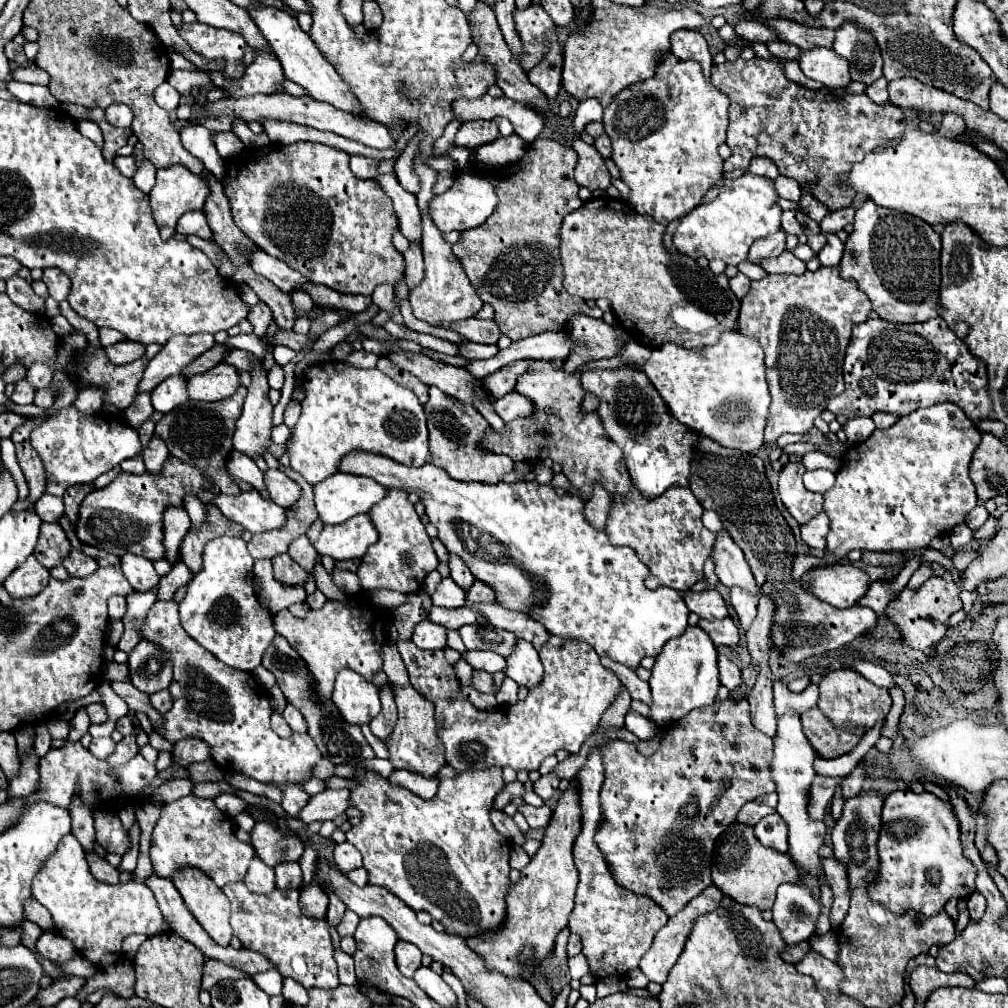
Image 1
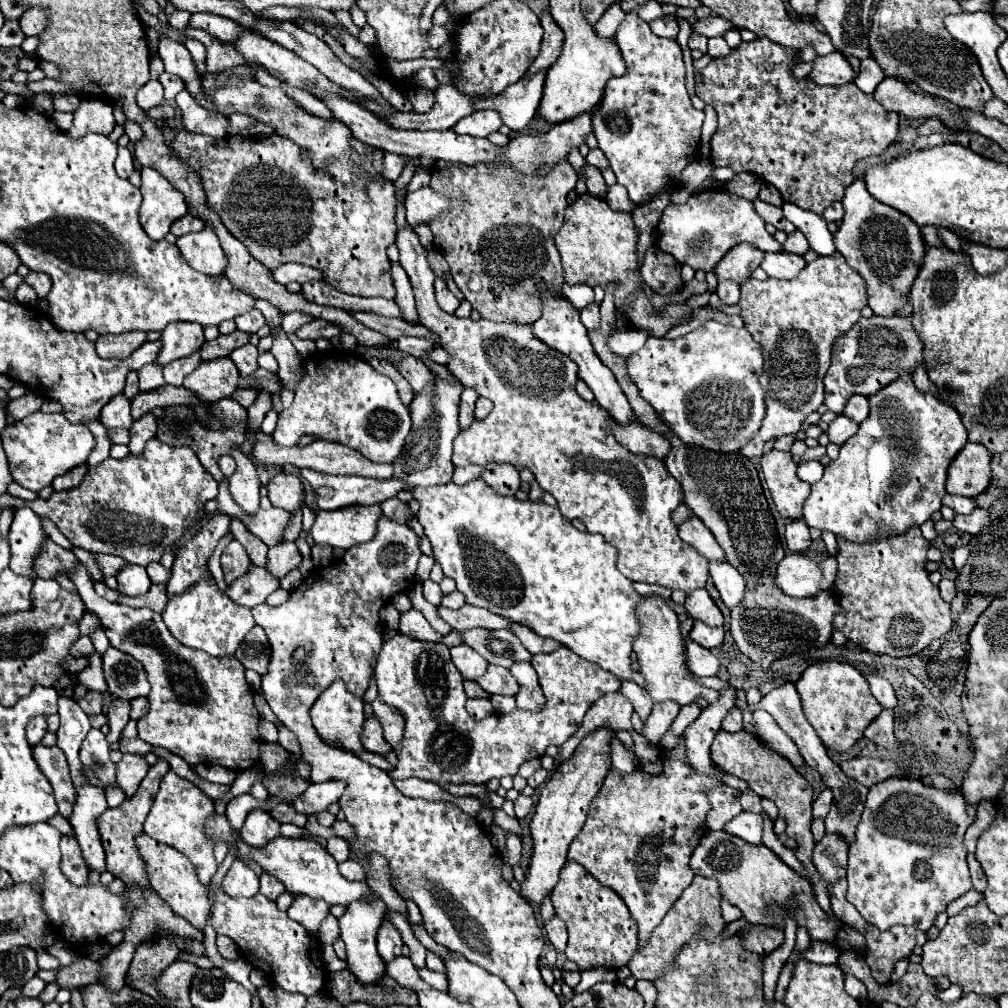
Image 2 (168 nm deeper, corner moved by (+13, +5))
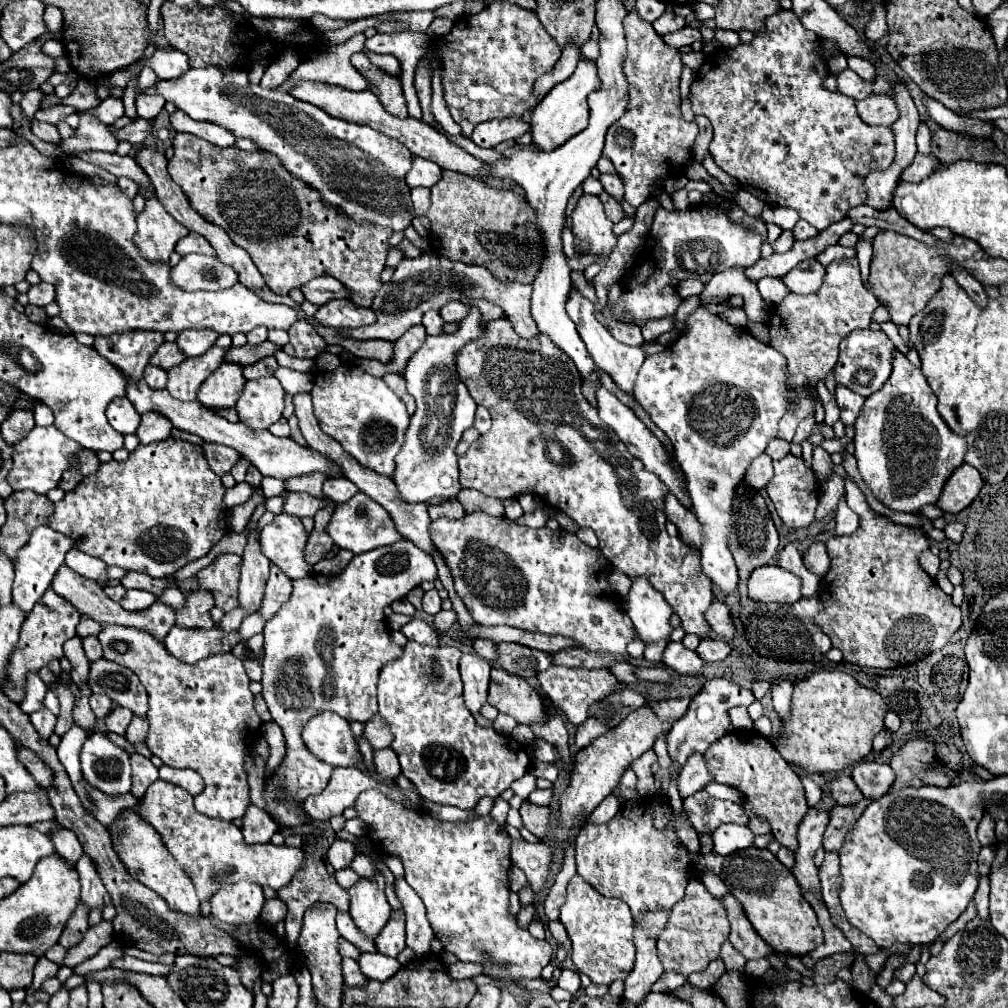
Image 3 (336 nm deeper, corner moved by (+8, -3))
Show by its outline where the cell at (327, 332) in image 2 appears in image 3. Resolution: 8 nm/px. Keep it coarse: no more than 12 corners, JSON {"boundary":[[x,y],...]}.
{"boundary":[[425,252],[401,260],[353,340],[395,342],[447,300],[485,298],[537,336],[531,284]]}

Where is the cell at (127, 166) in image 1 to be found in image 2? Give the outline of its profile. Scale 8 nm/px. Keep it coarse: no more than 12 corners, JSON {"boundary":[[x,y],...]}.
{"boundary":[[118,148],[116,174],[128,178],[132,174],[132,154]]}

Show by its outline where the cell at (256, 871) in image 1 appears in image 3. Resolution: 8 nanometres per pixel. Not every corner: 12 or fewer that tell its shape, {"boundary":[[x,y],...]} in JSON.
{"boundary":[[259,884],[219,888],[211,914],[229,926],[255,920],[265,896]]}

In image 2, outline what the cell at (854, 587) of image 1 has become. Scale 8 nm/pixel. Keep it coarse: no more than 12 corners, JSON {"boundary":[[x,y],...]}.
{"boundary":[[786,554],[774,584],[788,596],[820,592],[822,574],[804,554]]}

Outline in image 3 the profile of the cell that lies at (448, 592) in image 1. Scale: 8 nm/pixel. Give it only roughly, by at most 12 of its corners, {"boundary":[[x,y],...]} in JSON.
{"boundary":[[435,588],[425,592],[423,610],[433,616],[441,610]]}

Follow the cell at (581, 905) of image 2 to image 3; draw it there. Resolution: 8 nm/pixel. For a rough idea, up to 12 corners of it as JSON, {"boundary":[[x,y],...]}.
{"boundary":[[579,874],[559,920],[571,960],[597,984],[635,964],[627,904]]}

